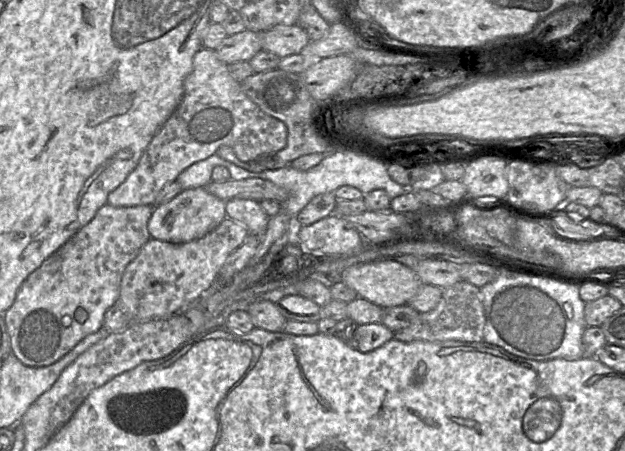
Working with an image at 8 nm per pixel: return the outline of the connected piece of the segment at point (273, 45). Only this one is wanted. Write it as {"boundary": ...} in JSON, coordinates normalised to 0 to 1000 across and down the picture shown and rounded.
{"boundary":[[[475,53],[440,60],[416,73],[419,111],[434,115],[446,129],[478,120],[496,93],[486,64]]]}

